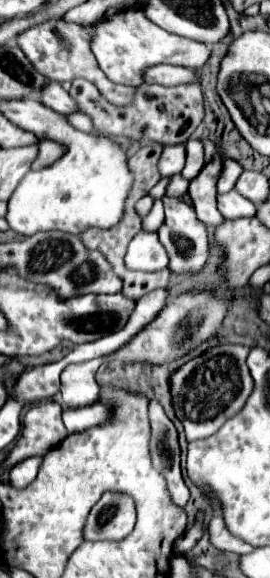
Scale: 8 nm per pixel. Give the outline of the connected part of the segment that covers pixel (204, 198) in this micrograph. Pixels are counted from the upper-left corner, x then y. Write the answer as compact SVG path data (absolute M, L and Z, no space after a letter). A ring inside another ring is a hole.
M216 150L214 158L202 168L202 172L190 182L190 198L194 202L196 214L198 218L206 224L206 226L220 226L224 222L222 214L218 212L216 206L216 184L222 172L222 162L224 162L224 154L222 150Z

